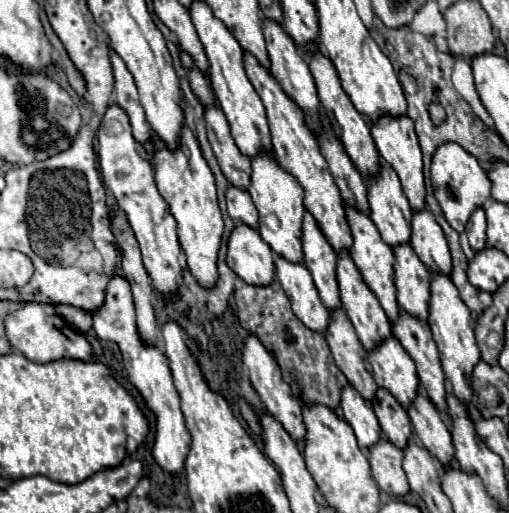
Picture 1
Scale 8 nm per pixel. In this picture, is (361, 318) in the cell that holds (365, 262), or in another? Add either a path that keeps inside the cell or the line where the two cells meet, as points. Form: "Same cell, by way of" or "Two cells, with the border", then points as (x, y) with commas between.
Two cells, with the border (349, 252), (364, 283), (376, 295), (376, 299), (380, 302), (391, 324)

